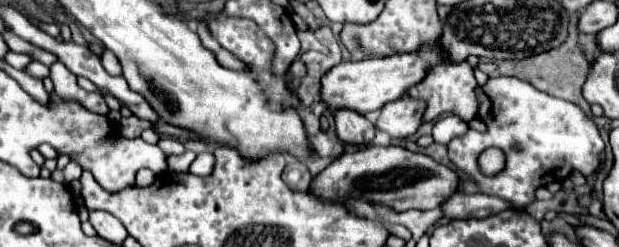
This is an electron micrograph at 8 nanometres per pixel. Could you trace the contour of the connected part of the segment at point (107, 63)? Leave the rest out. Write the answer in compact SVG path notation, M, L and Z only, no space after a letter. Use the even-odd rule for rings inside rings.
M105 50L100 57L100 61L105 70L111 75L121 75L122 67L118 59L109 50Z

